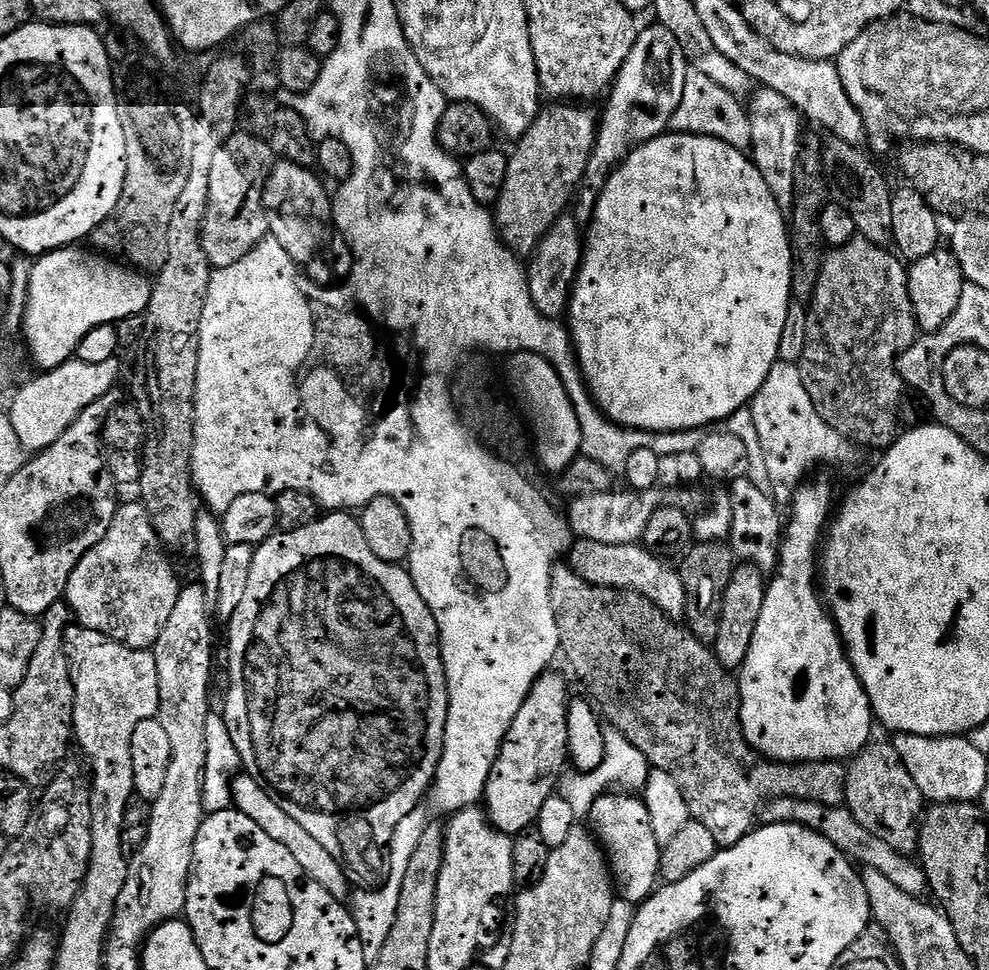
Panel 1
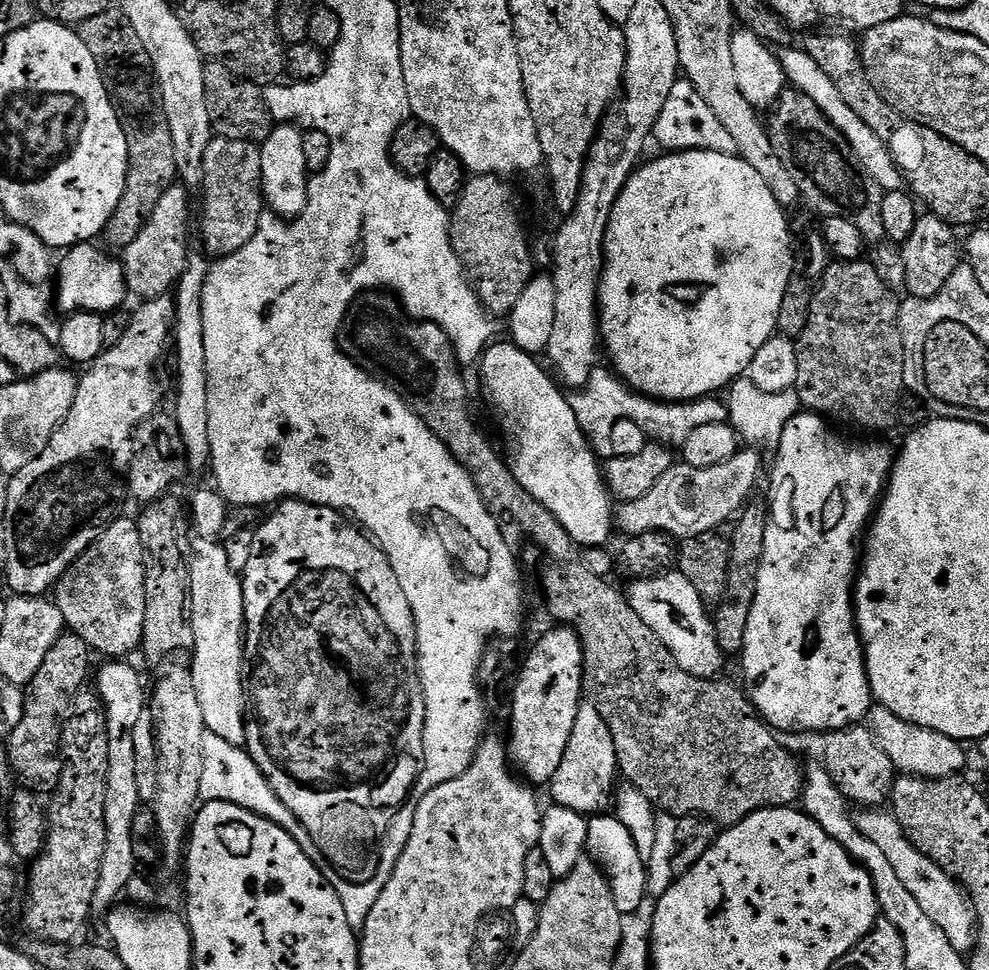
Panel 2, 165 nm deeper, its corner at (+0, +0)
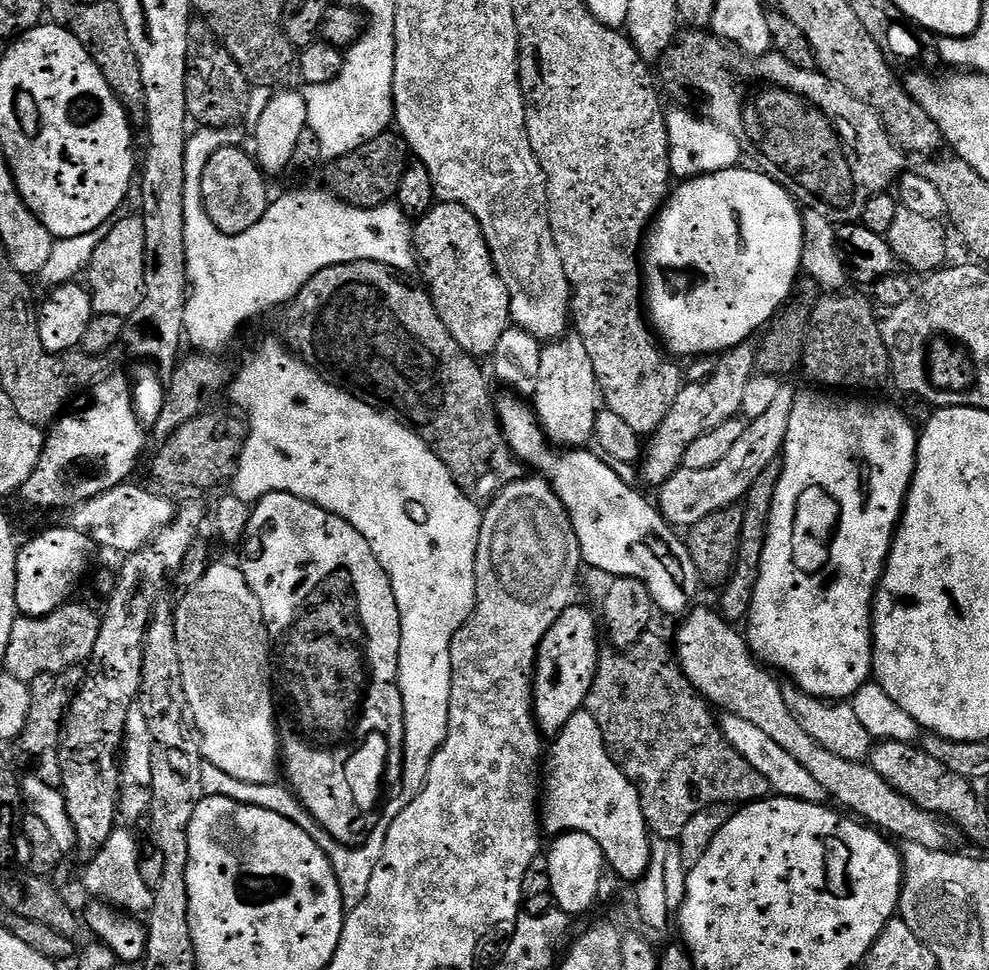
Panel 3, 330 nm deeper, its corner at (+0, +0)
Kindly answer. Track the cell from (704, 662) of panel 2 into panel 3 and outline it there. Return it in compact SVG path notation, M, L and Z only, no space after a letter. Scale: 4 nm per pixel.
M696 606L680 622L675 644L680 670L709 705L717 709L720 707L721 713L742 718L742 722L758 726L762 734L774 738L774 742L778 742L778 746L782 746L790 758L802 762L803 768L821 783L833 801L837 800L835 803L841 809L855 814L863 823L889 837L898 836L901 839L899 841L918 842L918 846L926 846L928 850L946 852L953 847L953 825L947 819L935 812L922 811L917 804L910 802L910 798L898 794L898 790L894 790L890 782L886 782L886 778L882 778L882 774L878 774L871 764L830 754L826 746L810 738L810 734L798 726L794 714L790 714L784 701L783 687L779 683L776 685L777 677L753 656L747 639L741 633L739 636L732 629L735 627L719 611L712 609L711 612L708 608Z

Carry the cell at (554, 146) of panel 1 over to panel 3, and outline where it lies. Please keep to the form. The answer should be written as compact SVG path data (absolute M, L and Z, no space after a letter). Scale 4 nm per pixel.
M437 202L425 216L419 217L414 228L414 243L419 263L424 264L424 276L429 296L436 312L442 318L446 330L470 355L477 358L491 357L496 351L498 341L502 334L512 324L512 311L510 310L510 294L508 288L502 282L502 278L496 273L496 267L492 261L492 251L488 249L488 243L484 237L484 227L461 204L445 204Z

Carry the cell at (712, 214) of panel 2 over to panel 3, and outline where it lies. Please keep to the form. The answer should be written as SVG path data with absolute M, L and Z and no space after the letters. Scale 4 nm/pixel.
M744 167L710 172L677 183L651 225L646 240L646 315L673 357L715 357L751 341L756 331L771 325L772 317L784 307L801 275L801 205L777 180Z

